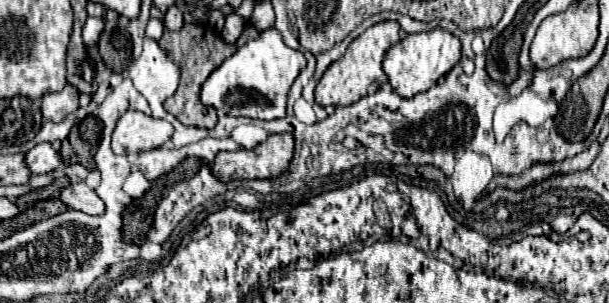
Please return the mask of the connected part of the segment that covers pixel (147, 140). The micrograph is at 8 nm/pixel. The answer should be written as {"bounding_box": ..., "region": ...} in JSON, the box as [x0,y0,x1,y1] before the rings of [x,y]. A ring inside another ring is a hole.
{"bounding_box":[112,111,174,155],"region":[[[126,111],[112,133],[112,151],[116,155],[130,155],[150,151],[164,145],[174,133],[168,121],[154,119],[140,111]]]}

